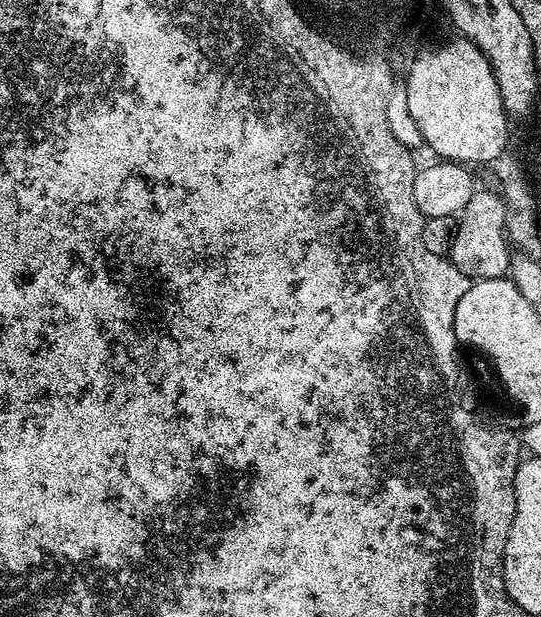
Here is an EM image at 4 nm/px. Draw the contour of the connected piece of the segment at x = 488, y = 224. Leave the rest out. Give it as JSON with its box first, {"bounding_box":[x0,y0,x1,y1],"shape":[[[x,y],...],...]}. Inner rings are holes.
{"bounding_box":[450,189,511,282],"shape":[[[474,189],[471,200],[459,215],[455,240],[450,254],[451,261],[463,276],[482,282],[503,278],[510,273],[511,243],[506,235],[506,203],[500,193]]]}

